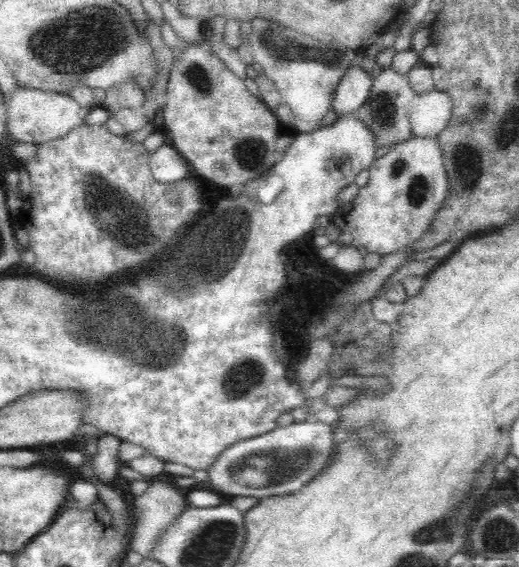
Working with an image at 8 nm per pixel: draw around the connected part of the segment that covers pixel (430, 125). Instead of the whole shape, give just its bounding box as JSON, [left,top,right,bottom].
[409,90,454,137]

